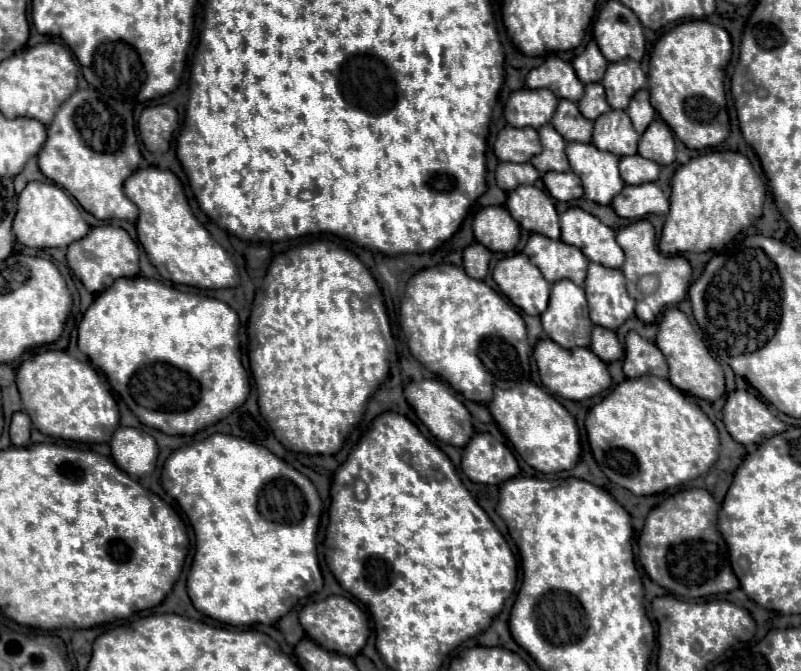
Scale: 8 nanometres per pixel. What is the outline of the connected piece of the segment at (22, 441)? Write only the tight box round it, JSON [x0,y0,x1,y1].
[9,413,31,447]

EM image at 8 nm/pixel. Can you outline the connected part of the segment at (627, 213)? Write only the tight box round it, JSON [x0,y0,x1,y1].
[611,183,669,217]

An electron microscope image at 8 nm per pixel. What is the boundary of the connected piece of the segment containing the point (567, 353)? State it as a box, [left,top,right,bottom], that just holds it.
[533,339,611,401]

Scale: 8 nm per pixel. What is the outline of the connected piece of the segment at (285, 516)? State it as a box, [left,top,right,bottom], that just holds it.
[161,433,323,626]

